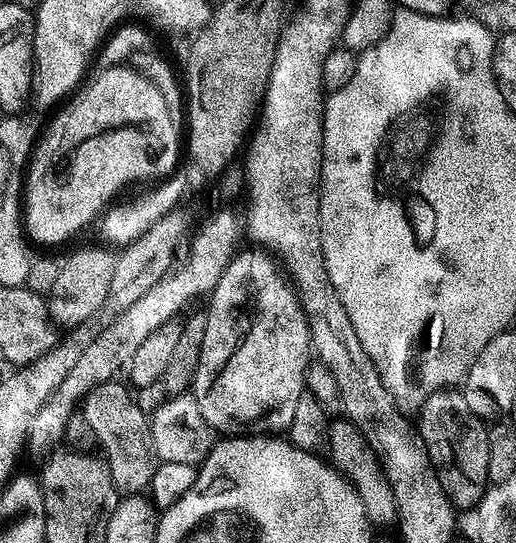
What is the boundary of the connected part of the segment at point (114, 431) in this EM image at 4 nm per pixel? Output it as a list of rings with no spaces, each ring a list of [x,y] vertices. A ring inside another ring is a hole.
[[[120,380],[104,381],[90,391],[88,400],[97,410],[88,414],[91,427],[99,438],[100,448],[105,448],[109,463],[109,481],[118,494],[133,495],[144,490],[151,483],[157,466],[157,452],[153,446],[151,421],[141,409],[129,409],[133,397],[120,385]]]

